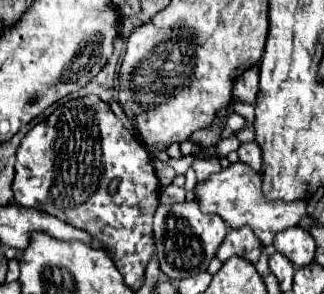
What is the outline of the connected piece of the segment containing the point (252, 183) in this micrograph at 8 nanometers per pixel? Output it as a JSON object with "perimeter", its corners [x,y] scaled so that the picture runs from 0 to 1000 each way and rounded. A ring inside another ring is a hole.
{"perimeter":[[[719,554],[676,588],[639,602],[602,636],[602,684],[614,684],[614,704],[627,724],[664,724],[676,731],[713,779],[744,779],[750,765],[775,772],[787,786],[787,806],[812,833],[836,833],[843,806],[886,779],[910,772],[941,731],[948,731],[948,684],[818,684],[806,650],[806,588],[781,582],[756,554]]]}

